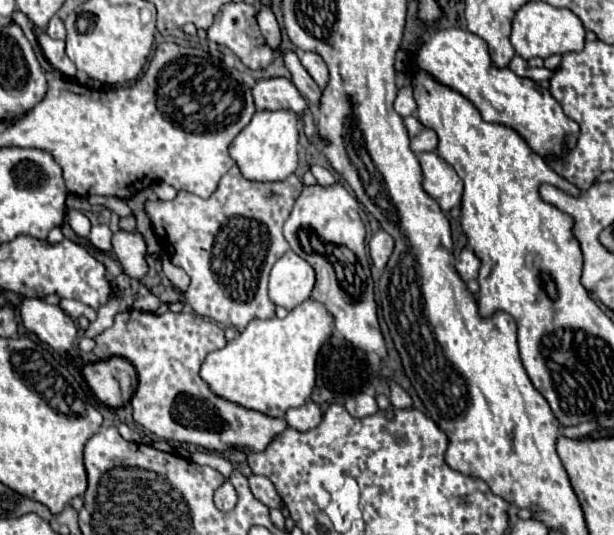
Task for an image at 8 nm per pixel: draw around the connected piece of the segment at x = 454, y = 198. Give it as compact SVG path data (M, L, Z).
M420 152L418 154L422 174L424 174L424 190L432 196L444 212L450 212L454 206L460 206L462 200L462 180L454 172L450 164L446 164L436 152Z

